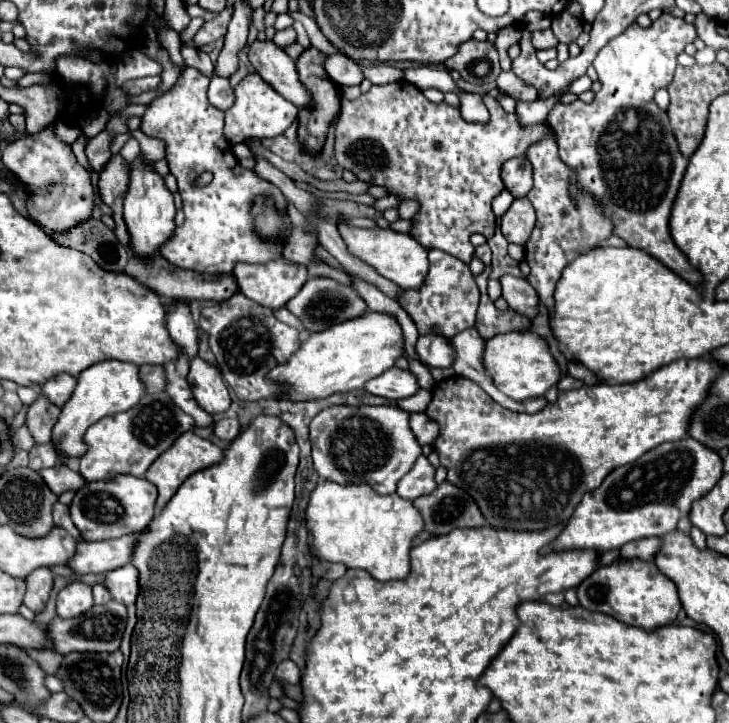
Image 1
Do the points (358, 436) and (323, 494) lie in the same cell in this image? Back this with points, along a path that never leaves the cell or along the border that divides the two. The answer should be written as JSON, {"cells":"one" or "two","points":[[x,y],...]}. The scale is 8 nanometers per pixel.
{"cells":"two","points":[[321,480],[335,481],[341,484],[367,483],[382,495],[394,494],[396,492]]}

